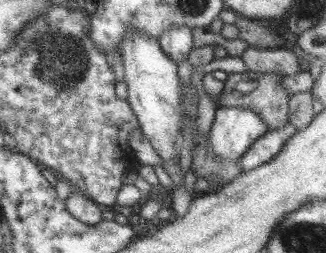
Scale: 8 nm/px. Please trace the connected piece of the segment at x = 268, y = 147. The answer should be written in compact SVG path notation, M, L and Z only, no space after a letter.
M287 122L280 128L267 130L260 138L257 138L242 156L237 160L242 171L252 170L256 166L268 162L282 145L295 134L297 130Z

